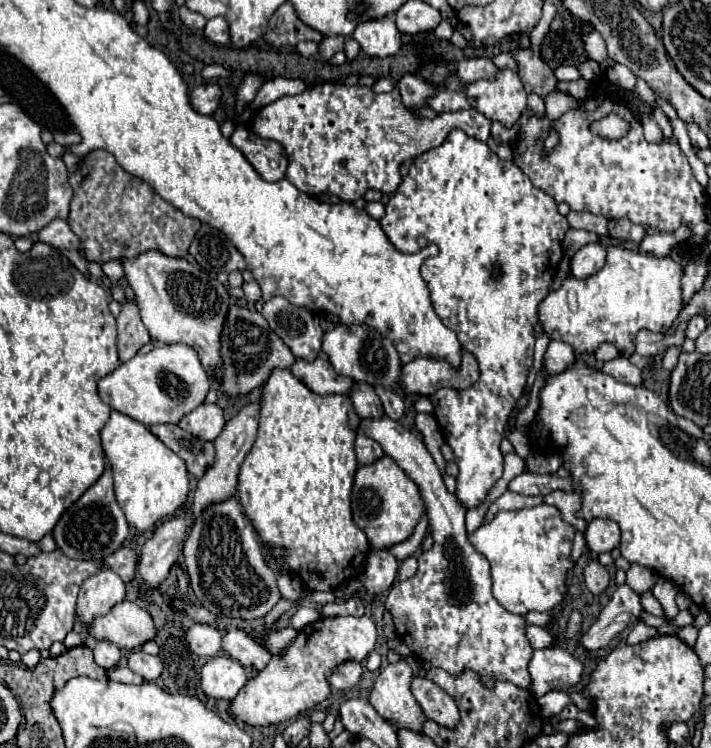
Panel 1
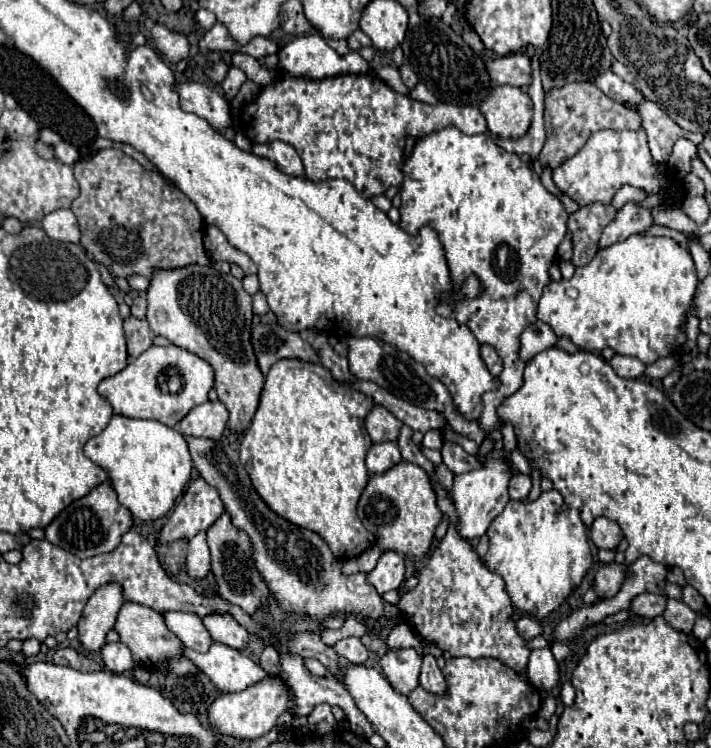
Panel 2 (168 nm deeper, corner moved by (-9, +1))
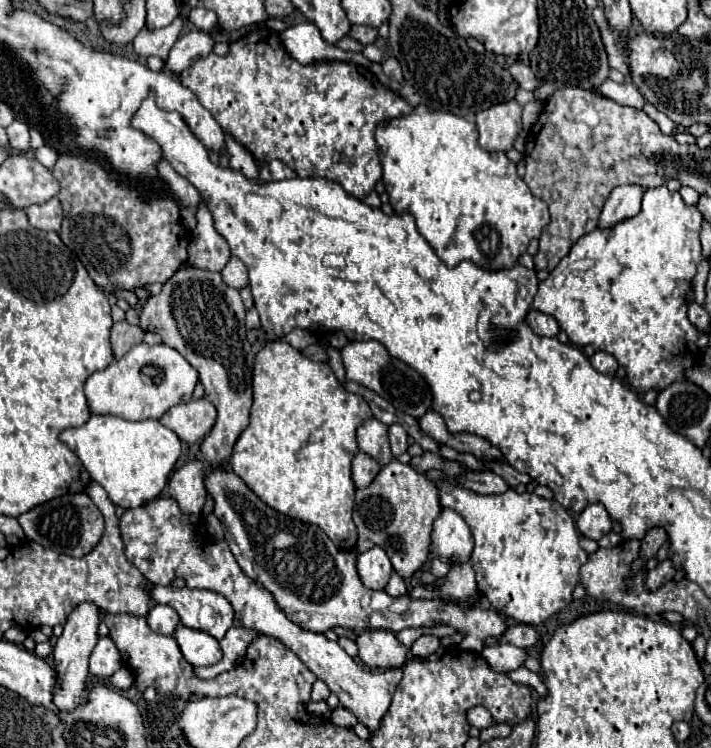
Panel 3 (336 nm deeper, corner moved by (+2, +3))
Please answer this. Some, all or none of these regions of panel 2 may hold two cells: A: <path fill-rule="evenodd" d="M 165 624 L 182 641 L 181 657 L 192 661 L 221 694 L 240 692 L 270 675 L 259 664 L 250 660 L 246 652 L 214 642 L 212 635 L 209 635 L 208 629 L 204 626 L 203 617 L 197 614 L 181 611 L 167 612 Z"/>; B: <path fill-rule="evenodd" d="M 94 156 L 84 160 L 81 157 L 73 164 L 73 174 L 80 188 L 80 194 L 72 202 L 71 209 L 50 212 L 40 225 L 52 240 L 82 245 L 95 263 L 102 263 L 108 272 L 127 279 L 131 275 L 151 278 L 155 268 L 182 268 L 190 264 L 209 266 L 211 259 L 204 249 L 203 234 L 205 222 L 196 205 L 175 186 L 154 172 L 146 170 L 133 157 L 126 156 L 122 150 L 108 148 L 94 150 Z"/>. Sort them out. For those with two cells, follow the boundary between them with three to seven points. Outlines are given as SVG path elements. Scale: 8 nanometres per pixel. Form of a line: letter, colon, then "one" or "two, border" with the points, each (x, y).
A: two, border (213, 641), (204, 652), (195, 651), (190, 647), (183, 647)
B: two, border (71, 209), (79, 227), (79, 242), (81, 244)

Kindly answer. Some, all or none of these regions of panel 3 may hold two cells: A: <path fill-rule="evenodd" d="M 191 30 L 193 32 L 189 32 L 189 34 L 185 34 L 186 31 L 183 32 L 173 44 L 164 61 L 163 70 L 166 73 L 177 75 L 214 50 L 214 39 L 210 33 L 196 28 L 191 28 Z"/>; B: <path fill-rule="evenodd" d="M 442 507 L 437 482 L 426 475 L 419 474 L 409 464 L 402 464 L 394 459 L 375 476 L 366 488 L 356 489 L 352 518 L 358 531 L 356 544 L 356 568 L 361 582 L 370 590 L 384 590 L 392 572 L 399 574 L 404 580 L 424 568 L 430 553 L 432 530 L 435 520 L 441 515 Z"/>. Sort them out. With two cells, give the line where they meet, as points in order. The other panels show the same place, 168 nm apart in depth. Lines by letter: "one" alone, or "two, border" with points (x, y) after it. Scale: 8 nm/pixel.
A: one
B: two, border (357, 554), (373, 545), (378, 545), (388, 556), (394, 570)

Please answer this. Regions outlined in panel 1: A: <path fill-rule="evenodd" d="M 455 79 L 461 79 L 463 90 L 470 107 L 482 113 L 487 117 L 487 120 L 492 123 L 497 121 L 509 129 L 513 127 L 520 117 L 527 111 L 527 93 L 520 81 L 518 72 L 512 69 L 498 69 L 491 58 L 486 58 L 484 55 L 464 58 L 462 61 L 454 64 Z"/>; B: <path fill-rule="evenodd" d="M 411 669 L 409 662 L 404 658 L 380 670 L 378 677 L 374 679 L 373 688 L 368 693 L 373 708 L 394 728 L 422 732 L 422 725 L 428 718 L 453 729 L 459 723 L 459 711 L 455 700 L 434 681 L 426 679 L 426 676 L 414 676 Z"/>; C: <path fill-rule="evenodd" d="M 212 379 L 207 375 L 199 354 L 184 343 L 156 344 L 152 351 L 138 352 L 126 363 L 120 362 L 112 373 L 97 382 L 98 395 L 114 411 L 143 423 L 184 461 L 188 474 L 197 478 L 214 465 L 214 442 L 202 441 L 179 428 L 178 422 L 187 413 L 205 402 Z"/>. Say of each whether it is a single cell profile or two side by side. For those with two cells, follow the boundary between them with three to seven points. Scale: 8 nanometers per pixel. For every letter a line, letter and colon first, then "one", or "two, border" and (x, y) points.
A: two, border (499, 69), (493, 79), (480, 78), (463, 85)
B: two, border (413, 675), (410, 691), (426, 717)
C: two, border (177, 424), (160, 423), (148, 427)

